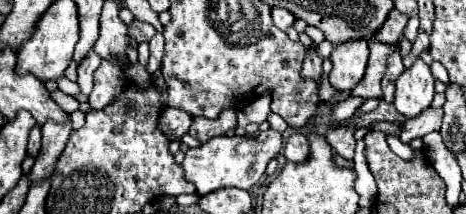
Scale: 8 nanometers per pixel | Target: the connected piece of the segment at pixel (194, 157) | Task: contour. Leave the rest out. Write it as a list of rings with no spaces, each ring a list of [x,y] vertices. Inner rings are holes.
[[[274,129],[262,131],[262,138],[258,139],[248,135],[244,137],[220,135],[202,143],[196,149],[188,149],[182,167],[186,171],[186,179],[190,179],[196,185],[196,191],[200,195],[206,195],[222,187],[238,187],[248,191],[260,181],[266,165],[270,163],[270,159],[274,159],[280,153],[280,149],[282,149],[282,135]]]

